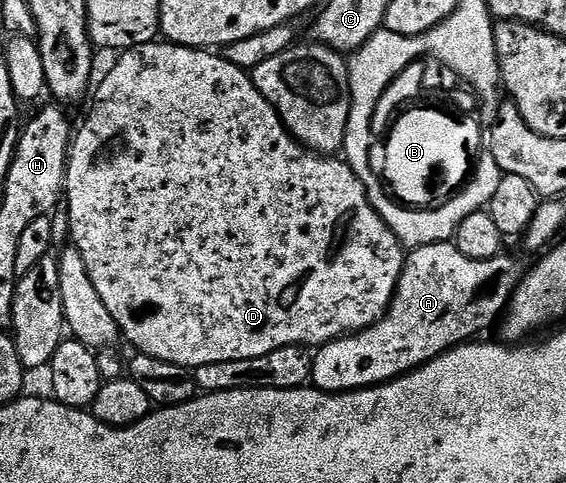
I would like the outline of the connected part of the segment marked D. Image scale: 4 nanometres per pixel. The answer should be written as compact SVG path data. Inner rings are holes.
M154 41L138 47L131 47L118 59L121 60L106 73L105 80L97 87L98 103L90 109L85 124L78 131L76 128L75 134L72 136L69 148L69 166L65 168L63 199L66 204L69 202L69 235L73 238L70 239L72 246L77 247L79 253L83 253L83 262L87 264L87 273L91 273L91 281L95 284L95 290L98 291L99 297L103 297L103 305L107 305L111 317L115 317L126 344L129 342L131 346L137 347L133 349L142 355L150 355L159 361L196 369L203 365L211 365L215 361L243 361L244 359L263 357L275 349L283 349L284 347L320 349L331 340L339 339L343 335L352 335L354 331L361 331L377 322L378 319L382 319L384 315L389 314L389 306L393 295L397 292L397 282L405 268L407 251L399 241L399 237L395 237L393 230L385 224L383 217L379 217L377 210L369 204L369 194L363 181L359 181L359 177L351 170L344 158L319 155L316 151L309 151L298 143L283 125L276 109L265 100L263 93L259 93L259 89L255 89L252 74L244 71L239 65L231 65L231 61L227 61L224 54L214 53L209 49L179 47L176 43L168 41Z

